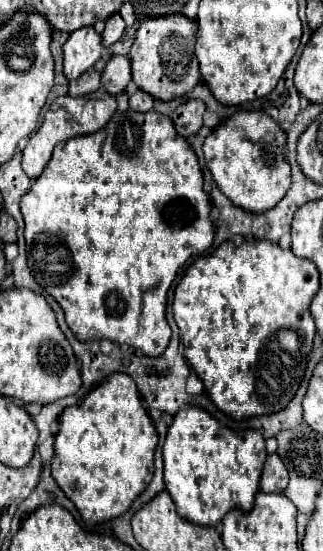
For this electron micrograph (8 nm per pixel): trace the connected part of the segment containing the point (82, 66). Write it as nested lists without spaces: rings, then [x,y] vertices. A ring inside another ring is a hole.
[[[83,27],[79,31],[73,31],[63,45],[63,73],[65,77],[77,79],[87,69],[93,67],[93,63],[103,55],[105,47],[101,43],[101,35],[95,33],[93,27]]]

